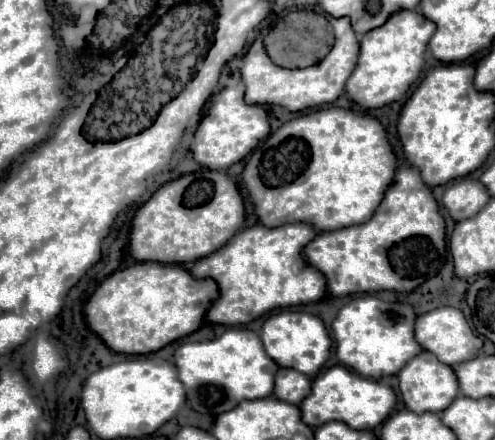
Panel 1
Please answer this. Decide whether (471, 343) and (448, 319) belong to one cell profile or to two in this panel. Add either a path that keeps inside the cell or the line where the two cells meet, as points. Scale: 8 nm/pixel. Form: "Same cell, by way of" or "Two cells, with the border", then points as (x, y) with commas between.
Same cell, by way of (469, 336)

